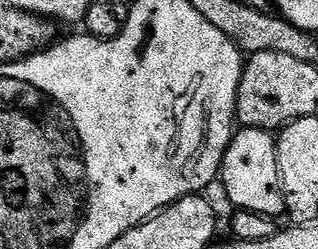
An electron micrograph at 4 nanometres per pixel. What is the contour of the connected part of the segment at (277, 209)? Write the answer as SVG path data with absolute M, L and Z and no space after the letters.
M240 127L233 134L218 176L219 186L224 186L224 195L233 203L233 208L273 217L285 214L276 140L273 132L253 127Z

